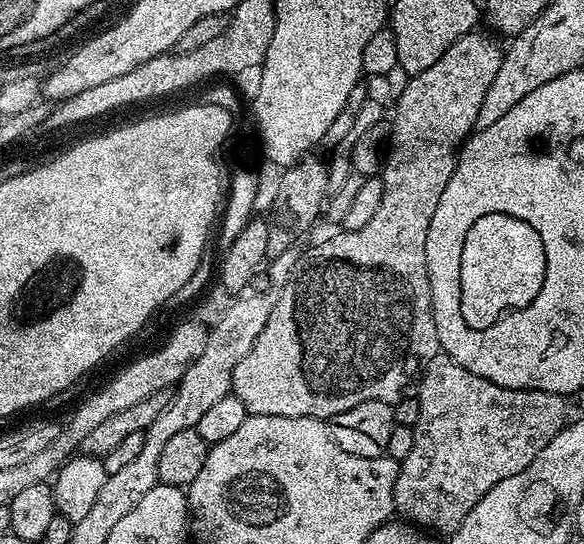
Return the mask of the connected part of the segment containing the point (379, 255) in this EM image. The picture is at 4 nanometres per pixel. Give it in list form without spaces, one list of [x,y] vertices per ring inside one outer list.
[[[471,31],[428,71],[420,71],[413,74],[407,80],[404,91],[393,102],[394,121],[390,125],[390,140],[384,154],[384,164],[381,171],[381,179],[384,183],[384,200],[372,218],[360,231],[338,231],[335,237],[322,241],[319,245],[311,247],[307,253],[303,252],[298,258],[296,267],[290,272],[290,278],[281,286],[280,292],[274,297],[272,315],[268,315],[268,323],[264,323],[264,331],[260,331],[260,339],[252,343],[252,351],[236,363],[236,371],[232,371],[232,391],[240,403],[244,403],[247,414],[250,415],[284,415],[285,417],[321,417],[329,419],[340,415],[340,411],[348,411],[348,407],[356,407],[356,403],[368,403],[369,401],[395,402],[403,396],[406,384],[413,382],[419,376],[420,370],[440,352],[438,336],[436,335],[436,323],[434,322],[434,308],[432,307],[432,295],[430,294],[430,280],[428,279],[428,263],[426,262],[426,244],[428,243],[428,223],[432,223],[432,214],[436,211],[436,203],[440,203],[440,195],[444,195],[444,187],[448,187],[448,179],[452,179],[452,171],[458,162],[458,150],[462,148],[467,137],[475,132],[474,124],[476,115],[480,115],[480,103],[484,103],[484,95],[488,95],[488,87],[492,87],[492,79],[496,79],[496,71],[500,71],[500,63],[504,52],[503,46],[493,41],[495,38],[489,32],[478,33]]]

